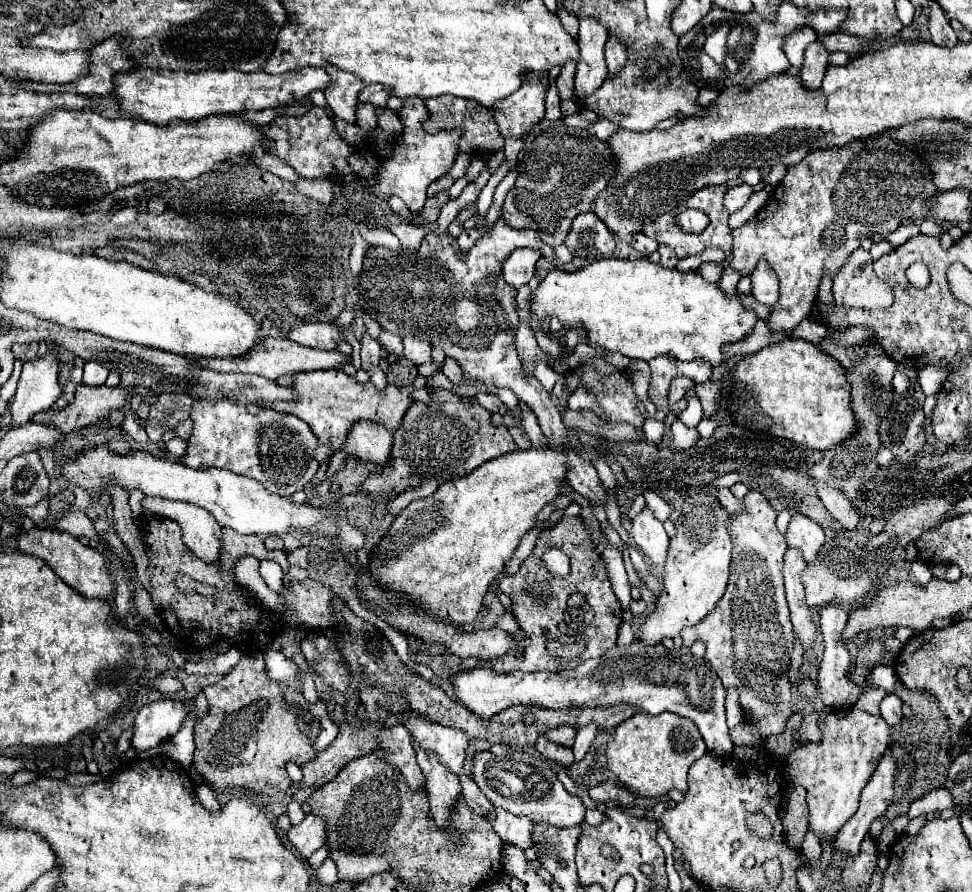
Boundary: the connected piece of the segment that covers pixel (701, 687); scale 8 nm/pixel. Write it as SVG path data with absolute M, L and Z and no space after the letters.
M635 640L629 646L613 646L601 658L581 662L575 670L561 672L493 672L489 666L475 666L453 676L453 686L463 704L481 718L491 718L511 706L539 706L549 710L565 708L613 708L621 704L637 706L647 716L675 712L693 720L707 744L707 750L717 756L727 756L733 750L725 724L725 688L705 658L695 658L691 652L667 650L665 646L645 646Z

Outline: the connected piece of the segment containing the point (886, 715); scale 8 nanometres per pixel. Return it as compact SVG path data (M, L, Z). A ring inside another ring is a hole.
M887 694L883 700L881 700L881 716L887 724L899 724L903 714L901 714L901 698L895 696L895 694Z

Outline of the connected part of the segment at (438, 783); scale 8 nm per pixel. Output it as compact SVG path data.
M413 742L415 754L417 754L417 764L421 766L421 772L425 774L425 790L429 794L429 804L431 804L431 814L437 822L437 826L449 826L449 810L461 796L461 782L455 778L455 774L447 768L441 766L435 754L429 754L427 750L421 750L417 742Z

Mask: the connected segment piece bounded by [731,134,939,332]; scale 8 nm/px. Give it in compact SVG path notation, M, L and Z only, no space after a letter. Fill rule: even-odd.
M885 134L879 138L855 140L843 148L813 150L799 164L789 166L787 176L775 186L767 204L747 224L743 224L743 228L733 230L731 268L741 276L749 276L761 258L769 262L781 282L781 302L771 312L769 328L773 332L791 332L813 308L825 272L833 278L837 270L845 266L849 254L861 246L861 240L877 234L885 236L907 218L925 218L929 214L929 202L933 202L937 194L929 164L919 154L913 154L907 146L897 144L895 138Z

